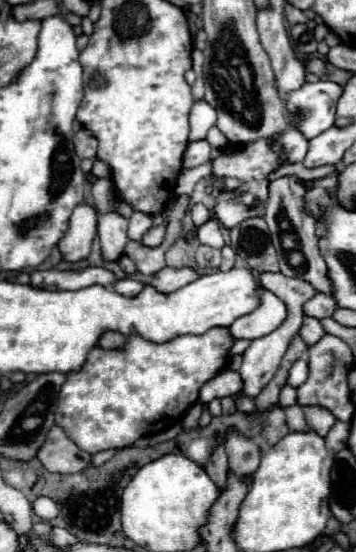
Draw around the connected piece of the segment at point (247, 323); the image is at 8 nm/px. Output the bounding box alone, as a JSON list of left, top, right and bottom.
[228,290,286,340]

